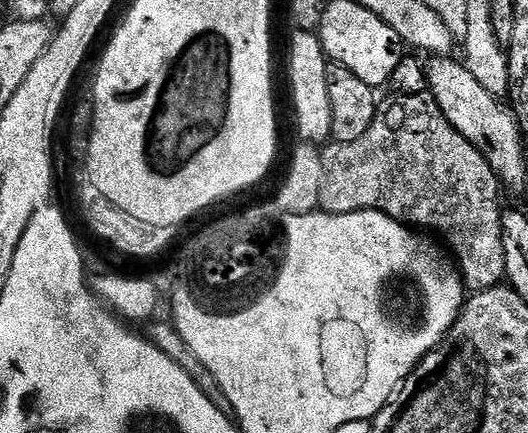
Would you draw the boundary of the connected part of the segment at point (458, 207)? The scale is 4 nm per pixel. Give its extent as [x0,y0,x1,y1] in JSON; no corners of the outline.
[318,92,506,294]

